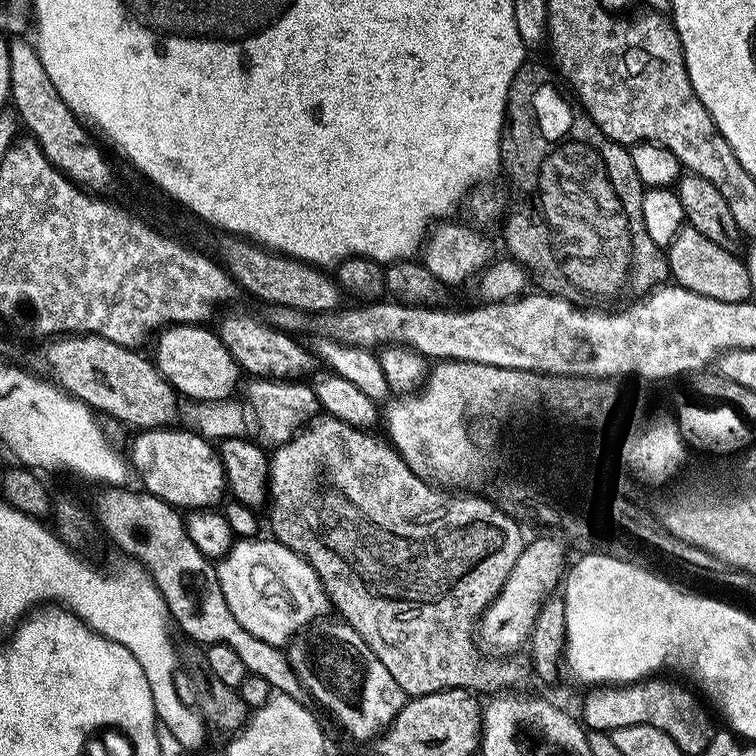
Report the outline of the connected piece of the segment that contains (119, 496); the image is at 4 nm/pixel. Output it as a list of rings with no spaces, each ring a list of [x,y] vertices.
[[[124,486],[105,487],[96,500],[95,519],[103,535],[108,535],[125,552],[125,557],[139,561],[148,569],[151,583],[162,594],[175,627],[179,631],[181,628],[201,646],[225,644],[232,647],[242,657],[249,674],[266,678],[277,693],[303,701],[306,693],[290,666],[287,651],[270,642],[262,642],[262,638],[254,638],[254,634],[242,630],[238,618],[230,614],[230,606],[226,606],[226,598],[222,598],[222,586],[218,586],[213,561],[190,542],[190,534],[184,528],[185,517],[162,498],[143,490],[128,490]]]

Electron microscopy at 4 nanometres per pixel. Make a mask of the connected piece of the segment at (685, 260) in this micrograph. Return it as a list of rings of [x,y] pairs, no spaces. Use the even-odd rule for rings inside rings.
[[[689,226],[681,228],[674,242],[666,249],[672,276],[681,284],[678,285],[683,291],[704,295],[720,302],[751,301],[754,293],[748,281],[747,266],[745,261],[739,255],[736,257],[734,253],[735,251],[716,245],[706,234],[700,234],[698,230]]]

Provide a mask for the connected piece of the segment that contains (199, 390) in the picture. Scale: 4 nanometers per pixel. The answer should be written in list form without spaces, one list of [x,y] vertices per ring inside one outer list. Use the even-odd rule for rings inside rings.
[[[174,324],[163,329],[155,337],[155,340],[156,356],[154,355],[154,363],[156,368],[168,379],[168,383],[176,389],[181,397],[187,398],[189,396],[192,402],[219,402],[218,400],[224,400],[235,390],[236,383],[239,382],[240,376],[242,377],[240,365],[236,363],[228,347],[220,341],[219,335],[213,329],[211,332],[208,326]]]

